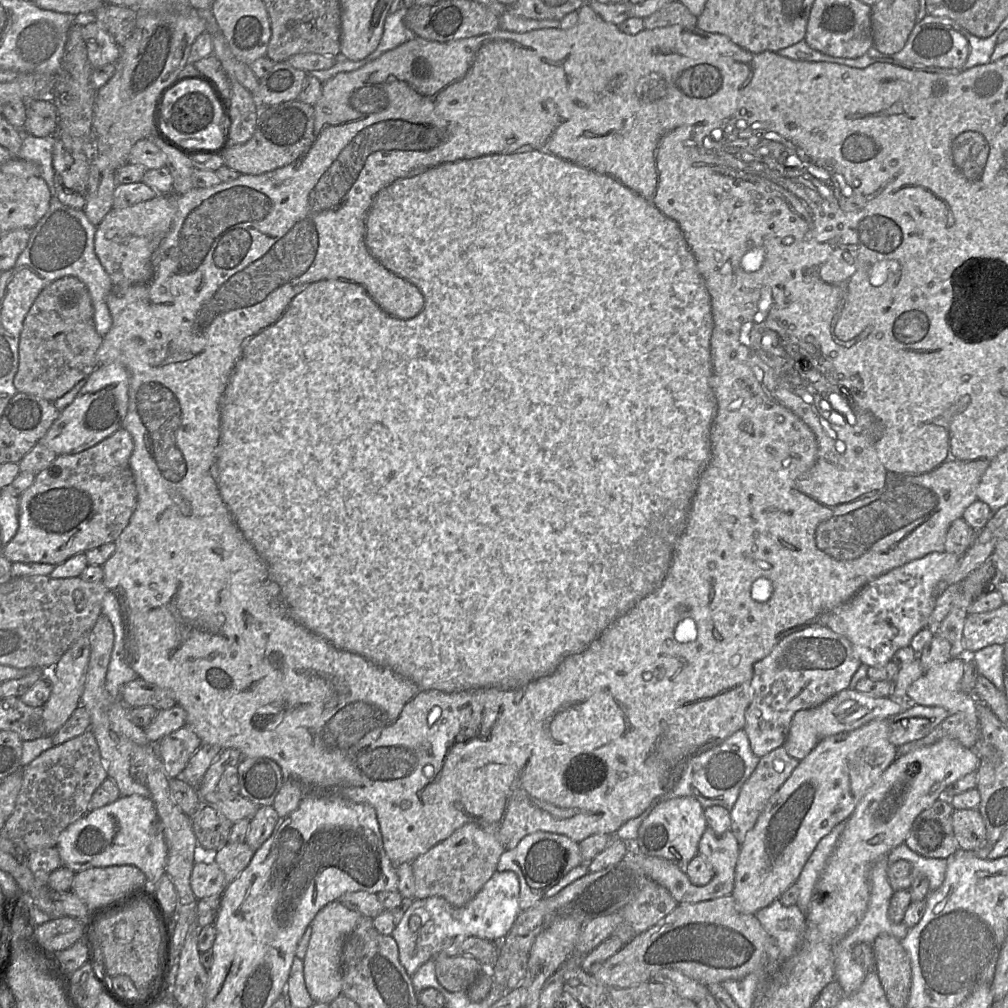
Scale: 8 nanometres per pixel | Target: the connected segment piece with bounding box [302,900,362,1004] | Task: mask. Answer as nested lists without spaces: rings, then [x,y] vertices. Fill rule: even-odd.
[[[338,900],[324,906],[311,922],[312,935],[304,963],[306,988],[316,1003],[330,1004],[342,993],[341,955],[345,940],[359,922],[361,914],[351,910]]]

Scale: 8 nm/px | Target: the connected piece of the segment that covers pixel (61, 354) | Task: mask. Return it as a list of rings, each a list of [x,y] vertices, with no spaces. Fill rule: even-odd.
[[[64,277],[47,285],[27,313],[19,340],[19,365],[13,383],[19,393],[54,402],[97,368],[96,353],[102,344],[94,325],[94,308],[86,285],[75,277]]]

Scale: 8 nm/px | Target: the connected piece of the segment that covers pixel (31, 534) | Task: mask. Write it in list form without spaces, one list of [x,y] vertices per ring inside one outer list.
[[[120,428],[89,449],[57,456],[19,497],[18,529],[3,556],[12,563],[58,565],[76,554],[115,542],[137,505],[130,467],[133,449],[132,436]]]

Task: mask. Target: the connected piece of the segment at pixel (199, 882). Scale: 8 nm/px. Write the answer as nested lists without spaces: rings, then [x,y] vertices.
[[[211,854],[203,862],[194,864],[191,874],[191,888],[198,900],[222,895],[229,882],[222,870],[211,860]]]

